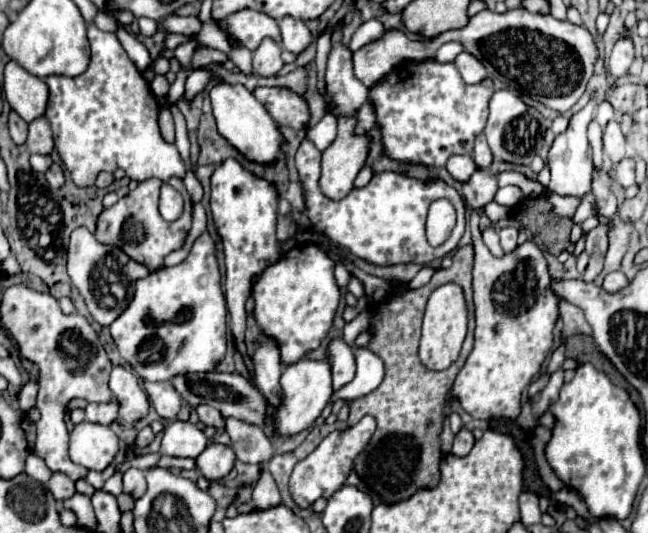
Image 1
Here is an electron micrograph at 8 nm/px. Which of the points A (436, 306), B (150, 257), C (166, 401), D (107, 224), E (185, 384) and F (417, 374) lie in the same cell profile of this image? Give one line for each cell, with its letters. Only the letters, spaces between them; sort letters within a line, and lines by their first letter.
A
B D
C
E
F

